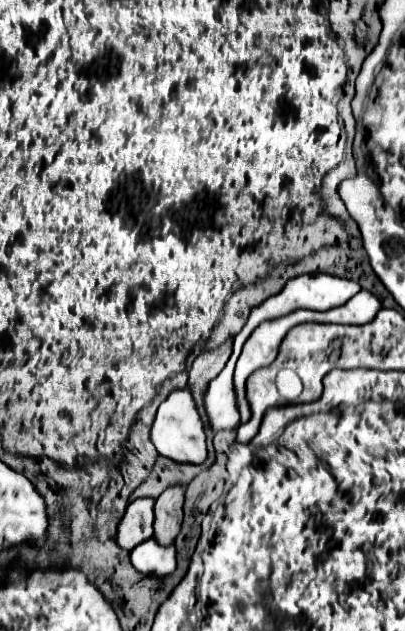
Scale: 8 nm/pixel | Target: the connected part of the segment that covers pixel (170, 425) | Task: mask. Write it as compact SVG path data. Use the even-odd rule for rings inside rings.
M189 389L173 391L159 407L155 423L151 427L151 441L155 443L159 455L165 455L179 463L203 463L207 459L207 445L205 445L205 425L197 411L195 399Z

